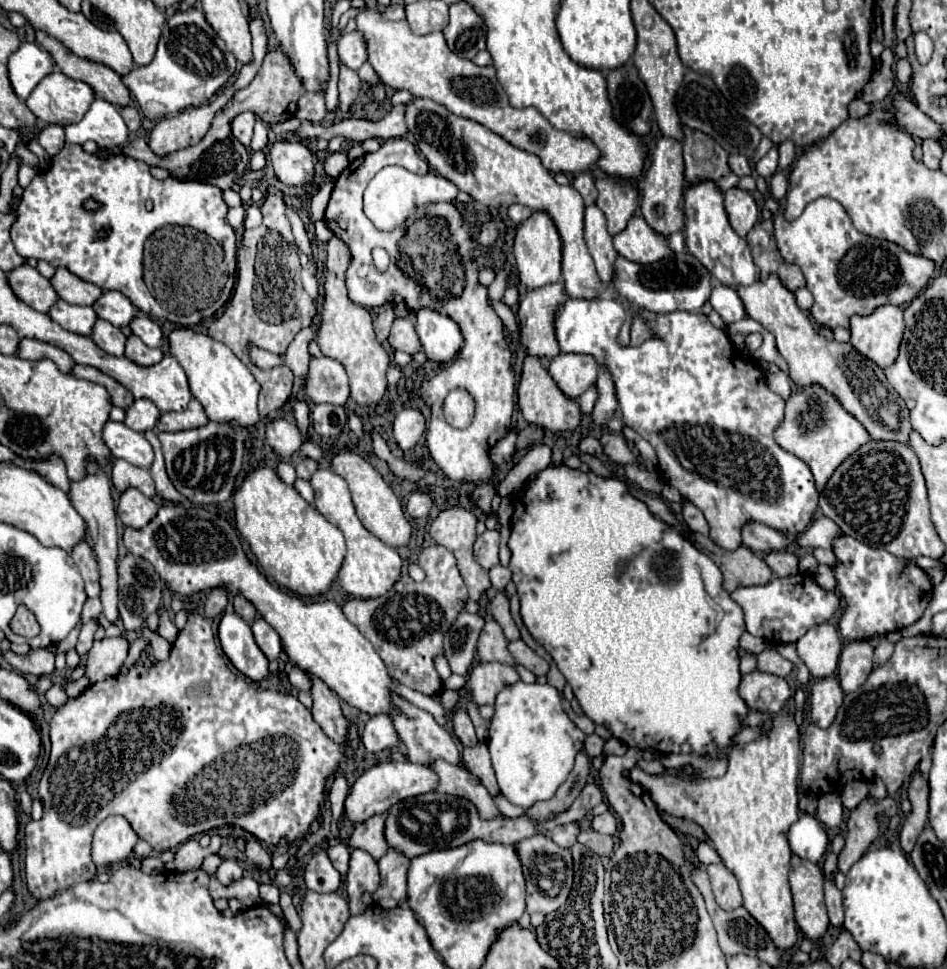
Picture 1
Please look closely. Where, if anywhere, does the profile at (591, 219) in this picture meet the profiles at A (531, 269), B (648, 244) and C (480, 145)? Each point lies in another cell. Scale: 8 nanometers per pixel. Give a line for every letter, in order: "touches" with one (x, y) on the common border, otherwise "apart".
A: apart
B: touches (614, 246)
C: touches (588, 250)

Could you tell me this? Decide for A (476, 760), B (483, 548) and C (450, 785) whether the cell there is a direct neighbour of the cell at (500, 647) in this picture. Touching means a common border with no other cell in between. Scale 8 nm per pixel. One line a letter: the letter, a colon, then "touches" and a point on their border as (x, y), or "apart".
A: apart
B: apart
C: apart

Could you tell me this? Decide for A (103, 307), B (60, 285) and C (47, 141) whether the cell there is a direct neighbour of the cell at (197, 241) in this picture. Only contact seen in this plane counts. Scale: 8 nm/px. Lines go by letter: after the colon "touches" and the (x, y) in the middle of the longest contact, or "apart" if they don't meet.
A: touches (124, 296)
B: touches (80, 277)
C: touches (58, 151)

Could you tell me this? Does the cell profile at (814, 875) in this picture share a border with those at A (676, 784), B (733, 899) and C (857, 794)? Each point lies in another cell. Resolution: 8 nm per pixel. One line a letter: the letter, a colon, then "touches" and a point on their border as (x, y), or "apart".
A: touches (791, 896)
B: apart
C: apart

